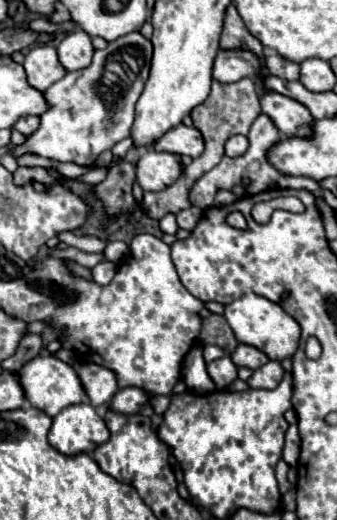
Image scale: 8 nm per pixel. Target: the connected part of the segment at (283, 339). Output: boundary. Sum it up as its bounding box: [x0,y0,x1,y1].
[224,294,300,360]

